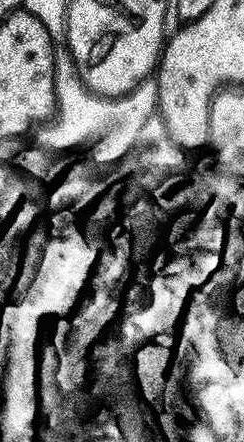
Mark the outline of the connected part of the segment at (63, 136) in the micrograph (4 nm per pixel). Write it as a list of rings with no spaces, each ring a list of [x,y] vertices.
[[[62,52],[54,59],[54,105],[52,117],[37,127],[37,145],[50,152],[86,150],[95,167],[110,166],[121,158],[122,161],[129,159],[144,120],[155,115],[158,84],[147,80],[120,98],[104,98],[101,94],[93,94],[83,84],[74,67],[74,59],[69,53]]]

